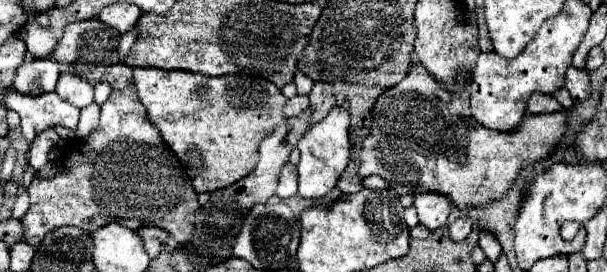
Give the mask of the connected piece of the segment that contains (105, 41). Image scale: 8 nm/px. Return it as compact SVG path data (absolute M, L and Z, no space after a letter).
M100 19L72 23L72 25L66 25L64 35L54 49L54 59L70 73L76 73L90 81L100 81L102 75L106 75L106 65L112 65L114 61L118 61L118 53L116 53L118 39L120 35L114 29L108 29L108 25L104 25Z

